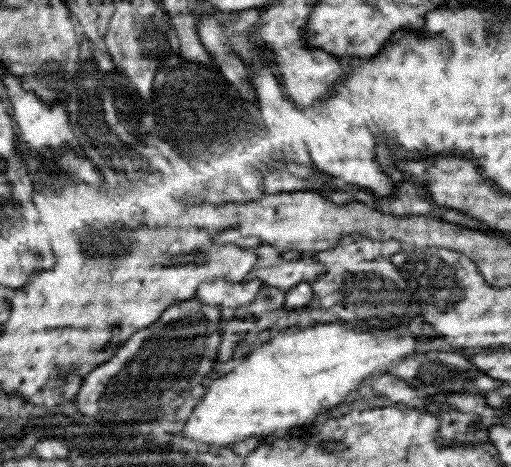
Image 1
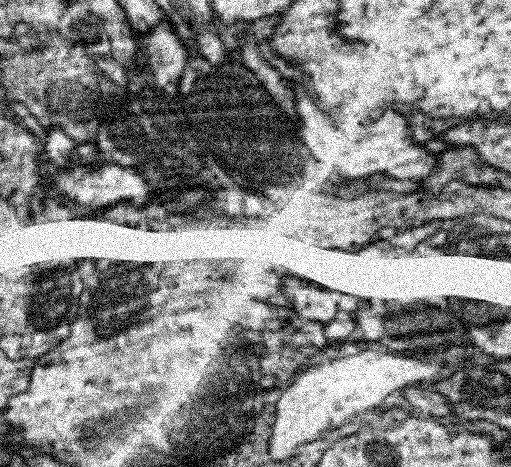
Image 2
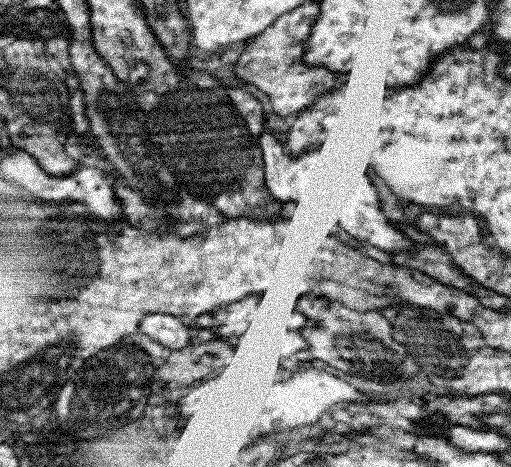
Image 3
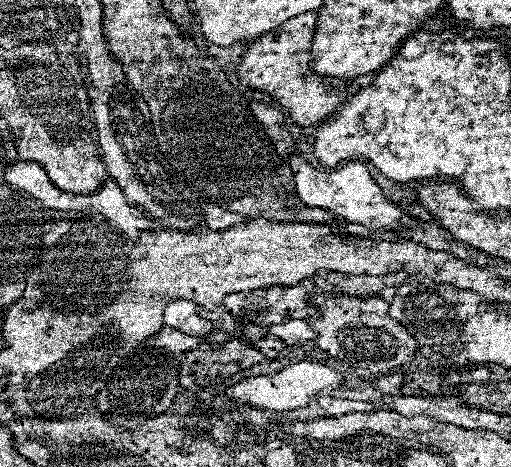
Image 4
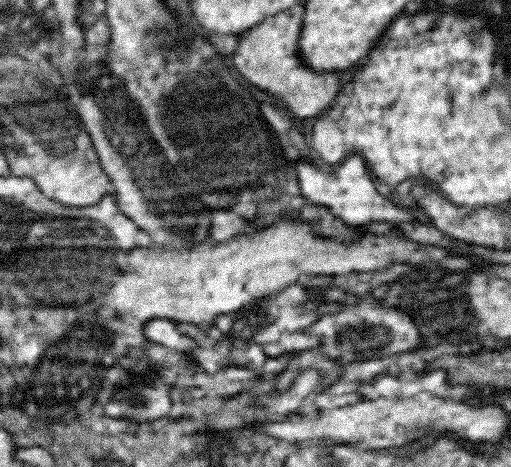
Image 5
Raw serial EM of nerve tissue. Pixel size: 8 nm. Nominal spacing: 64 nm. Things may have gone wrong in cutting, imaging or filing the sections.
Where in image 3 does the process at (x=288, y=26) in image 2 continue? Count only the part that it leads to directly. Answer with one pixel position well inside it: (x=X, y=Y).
(x=272, y=57)

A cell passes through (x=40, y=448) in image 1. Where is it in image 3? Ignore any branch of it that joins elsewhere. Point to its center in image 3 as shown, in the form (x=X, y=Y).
(x=8, y=461)

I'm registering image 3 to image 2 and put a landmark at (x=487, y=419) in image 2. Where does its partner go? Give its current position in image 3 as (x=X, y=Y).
(x=436, y=455)

